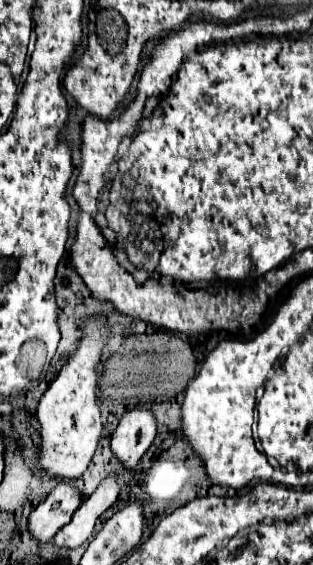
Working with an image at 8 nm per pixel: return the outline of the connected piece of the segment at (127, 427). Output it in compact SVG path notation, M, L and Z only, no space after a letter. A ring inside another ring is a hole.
M133 407L125 411L119 427L111 435L113 455L125 469L133 469L143 453L151 447L157 435L157 419L147 407Z

